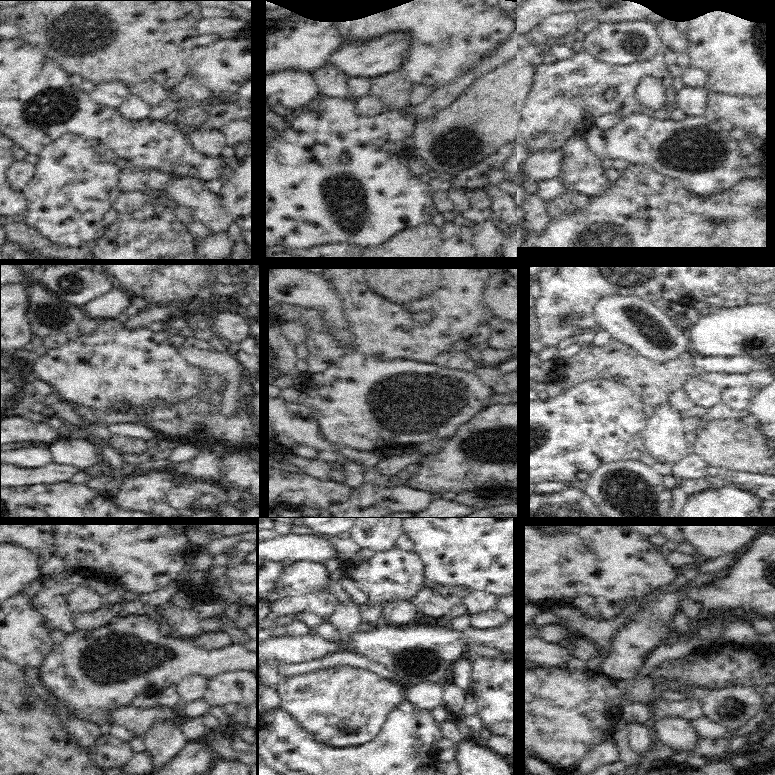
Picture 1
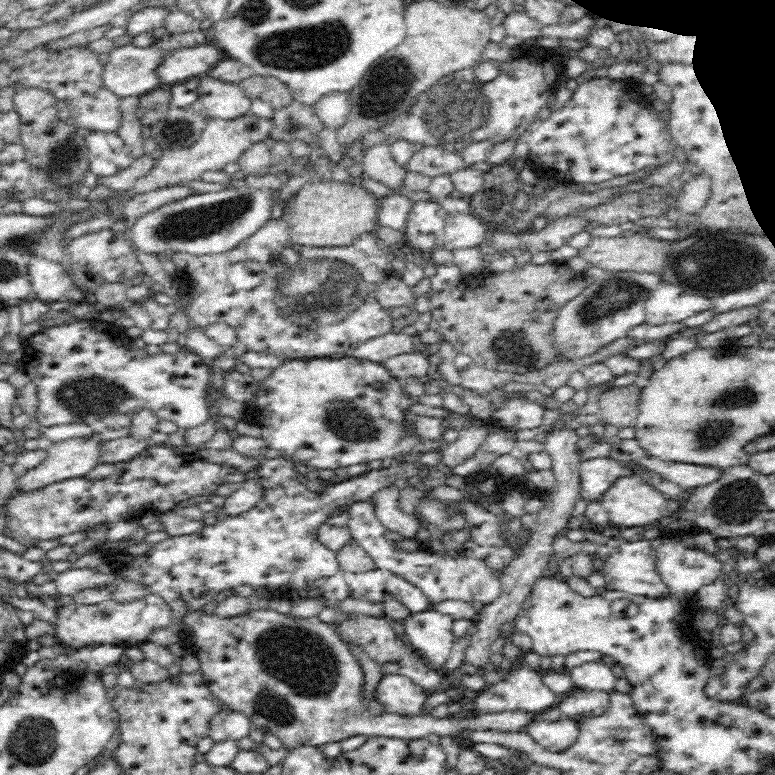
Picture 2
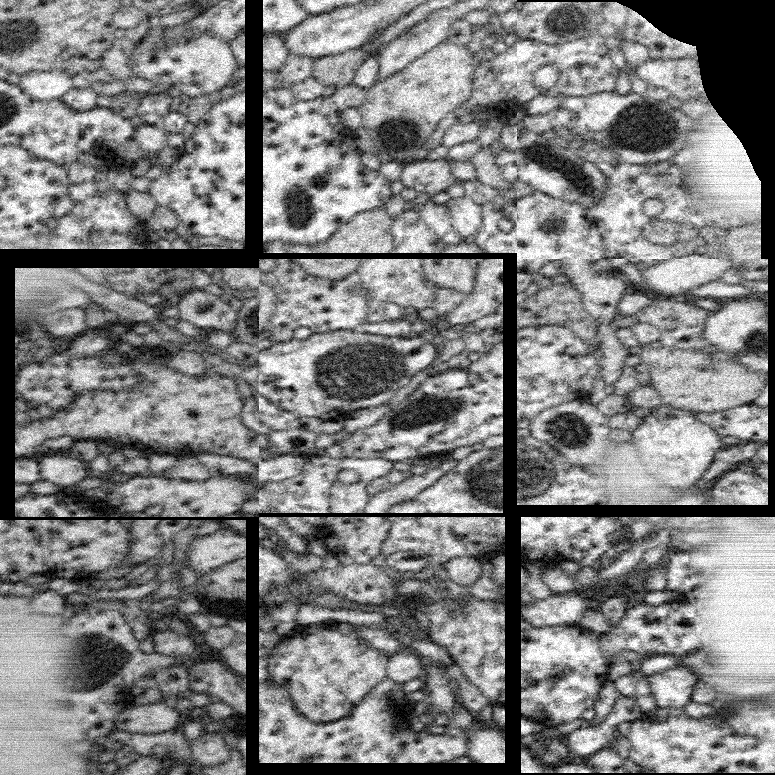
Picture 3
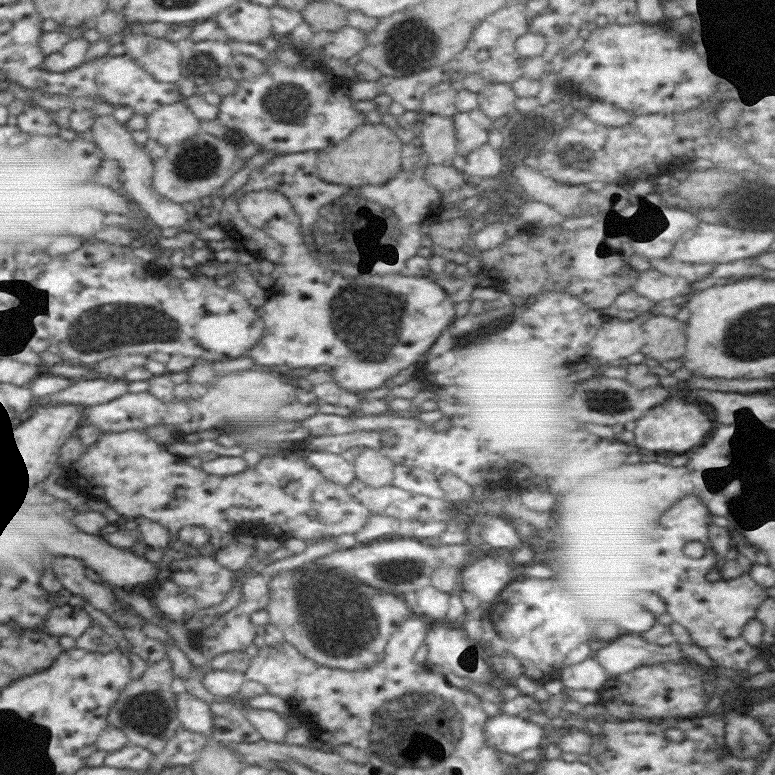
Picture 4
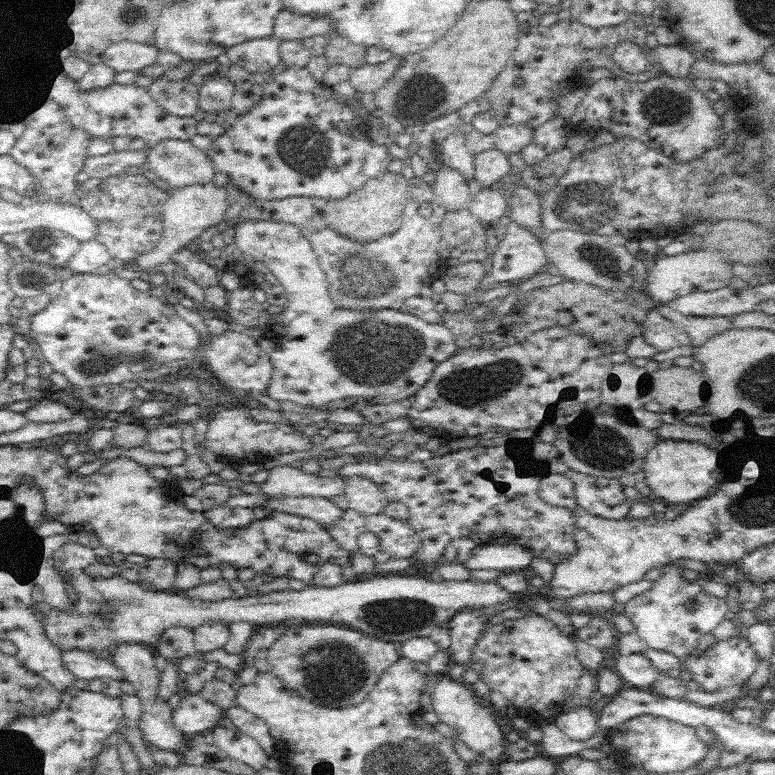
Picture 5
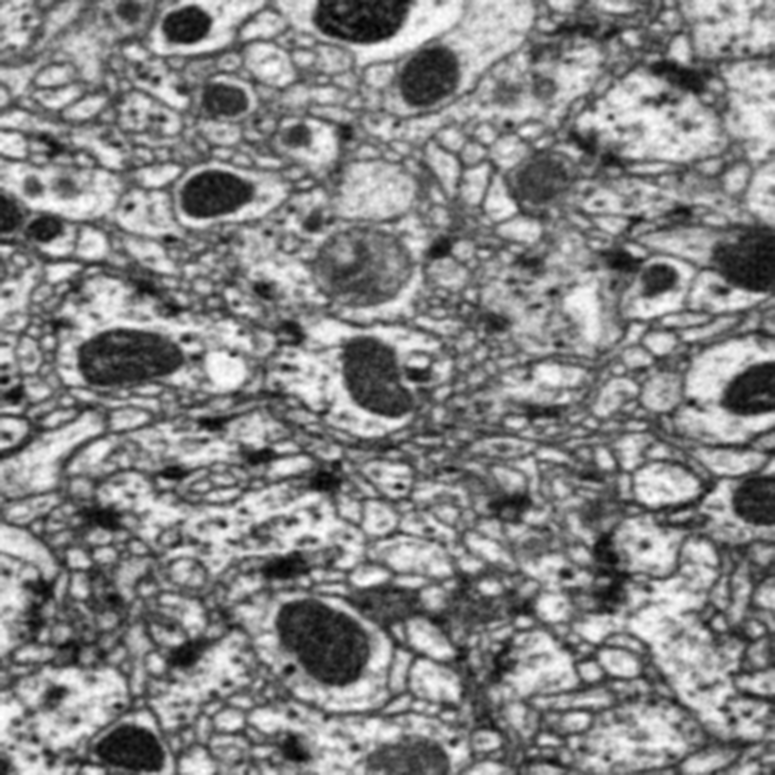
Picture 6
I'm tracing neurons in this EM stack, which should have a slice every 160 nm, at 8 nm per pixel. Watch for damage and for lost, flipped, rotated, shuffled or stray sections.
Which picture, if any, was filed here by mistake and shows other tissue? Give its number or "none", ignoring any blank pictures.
none

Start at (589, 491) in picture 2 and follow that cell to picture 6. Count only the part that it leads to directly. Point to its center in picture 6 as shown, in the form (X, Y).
(629, 449)

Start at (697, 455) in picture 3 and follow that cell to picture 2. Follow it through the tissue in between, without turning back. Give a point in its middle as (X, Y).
(630, 502)

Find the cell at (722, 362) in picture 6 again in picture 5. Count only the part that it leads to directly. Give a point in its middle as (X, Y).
(751, 373)

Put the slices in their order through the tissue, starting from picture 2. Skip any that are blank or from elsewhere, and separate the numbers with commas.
2, 6, 4, 5, 1, 3

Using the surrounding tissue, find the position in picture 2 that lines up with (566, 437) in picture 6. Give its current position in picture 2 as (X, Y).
(532, 456)

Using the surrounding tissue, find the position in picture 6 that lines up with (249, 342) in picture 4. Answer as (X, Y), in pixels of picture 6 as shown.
(253, 379)

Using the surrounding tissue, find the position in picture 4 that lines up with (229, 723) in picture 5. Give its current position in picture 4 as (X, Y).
(237, 687)

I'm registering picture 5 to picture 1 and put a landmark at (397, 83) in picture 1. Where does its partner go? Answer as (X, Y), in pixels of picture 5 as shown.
(357, 43)

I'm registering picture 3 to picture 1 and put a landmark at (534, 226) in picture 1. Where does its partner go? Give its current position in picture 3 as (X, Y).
(499, 204)

